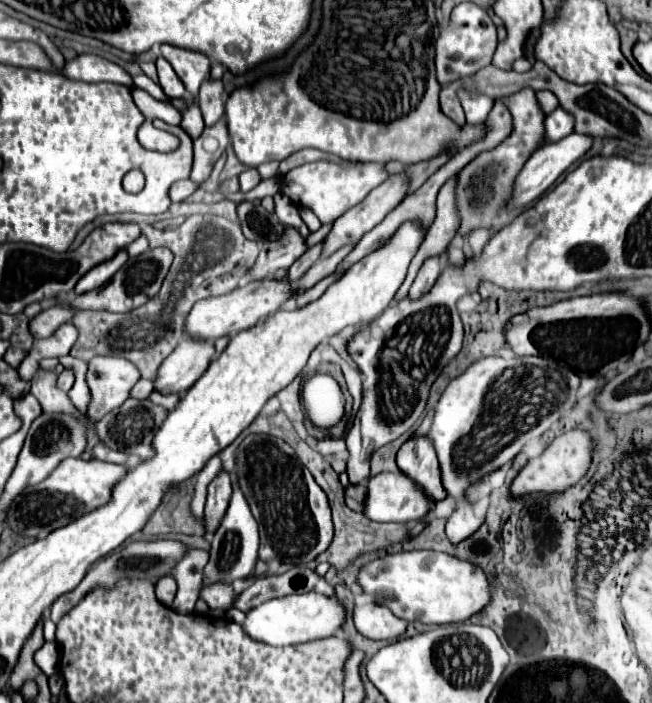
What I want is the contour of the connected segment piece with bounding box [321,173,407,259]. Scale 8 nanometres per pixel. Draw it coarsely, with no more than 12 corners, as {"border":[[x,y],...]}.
{"border":[[405,173],[391,175],[333,223],[321,257],[359,243],[401,203]]}

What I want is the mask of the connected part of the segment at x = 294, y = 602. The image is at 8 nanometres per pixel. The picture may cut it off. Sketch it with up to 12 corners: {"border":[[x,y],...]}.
{"border":[[317,593],[269,599],[245,613],[251,639],[277,647],[331,637],[345,621]]}

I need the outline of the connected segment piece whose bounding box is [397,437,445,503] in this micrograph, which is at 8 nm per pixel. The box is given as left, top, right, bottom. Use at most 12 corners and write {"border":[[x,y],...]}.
{"border":[[427,437],[409,439],[397,467],[435,503],[445,499]]}

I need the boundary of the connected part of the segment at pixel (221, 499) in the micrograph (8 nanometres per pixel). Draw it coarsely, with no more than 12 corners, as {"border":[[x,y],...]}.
{"border":[[229,473],[209,483],[205,531],[219,527],[231,497]]}

